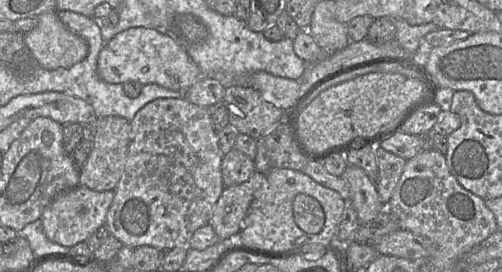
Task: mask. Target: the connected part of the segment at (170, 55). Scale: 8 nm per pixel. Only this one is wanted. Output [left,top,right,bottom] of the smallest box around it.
[97,27,202,93]

